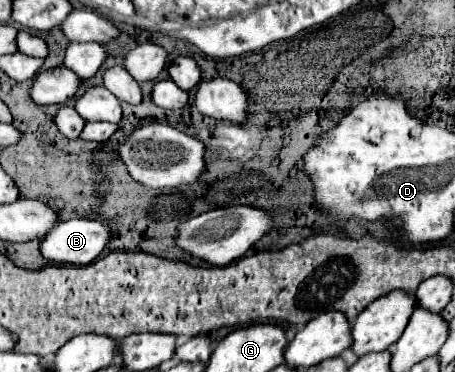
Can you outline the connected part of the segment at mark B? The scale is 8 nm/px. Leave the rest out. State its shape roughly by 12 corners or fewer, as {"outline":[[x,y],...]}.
{"outline":[[93,219],[59,223],[41,241],[49,261],[89,265],[115,233]]}

